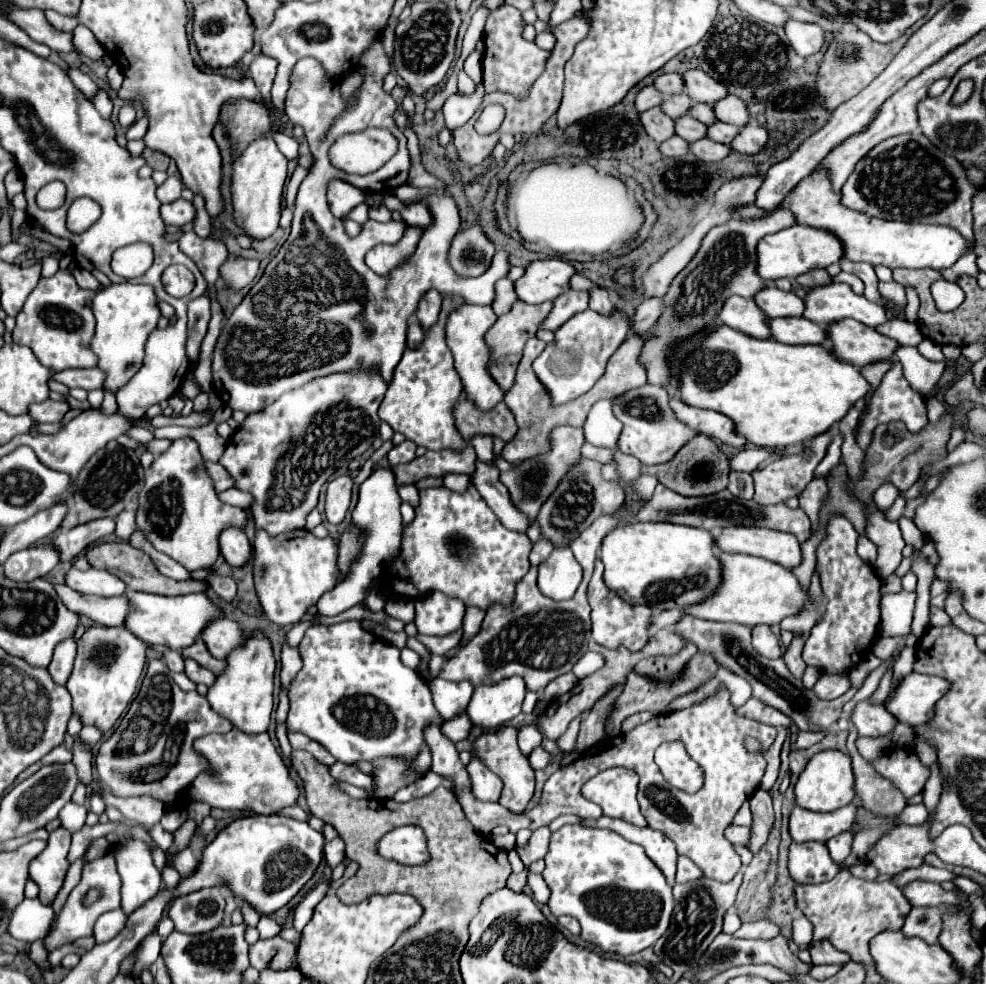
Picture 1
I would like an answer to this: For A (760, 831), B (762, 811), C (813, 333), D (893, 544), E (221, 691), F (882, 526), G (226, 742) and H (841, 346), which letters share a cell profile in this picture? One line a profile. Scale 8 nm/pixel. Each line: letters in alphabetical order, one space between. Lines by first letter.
A B
C
D F
E
G
H

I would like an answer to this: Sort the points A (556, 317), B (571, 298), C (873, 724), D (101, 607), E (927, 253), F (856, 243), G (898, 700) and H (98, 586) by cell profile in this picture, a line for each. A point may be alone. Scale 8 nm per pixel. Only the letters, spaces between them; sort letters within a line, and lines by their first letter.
A B
C
D
E F
G
H

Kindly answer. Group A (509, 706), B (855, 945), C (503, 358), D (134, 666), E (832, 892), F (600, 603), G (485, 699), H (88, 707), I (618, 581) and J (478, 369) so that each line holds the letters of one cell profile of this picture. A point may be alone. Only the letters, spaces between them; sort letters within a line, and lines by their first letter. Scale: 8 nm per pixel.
A G
B E
C
D H
F
I
J

